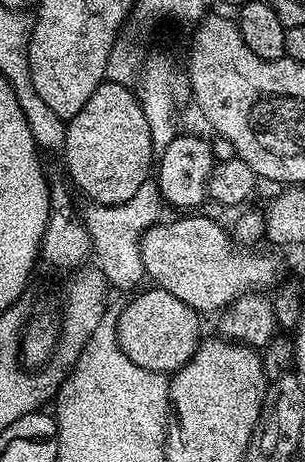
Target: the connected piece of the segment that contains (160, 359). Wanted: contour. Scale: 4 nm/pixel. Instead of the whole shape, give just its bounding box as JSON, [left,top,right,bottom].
[117,288,202,376]

